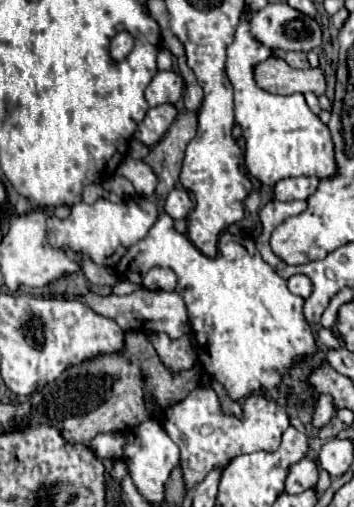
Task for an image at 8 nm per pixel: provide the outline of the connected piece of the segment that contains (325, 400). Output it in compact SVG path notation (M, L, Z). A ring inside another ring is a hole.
M321 396L321 400L317 402L317 408L315 408L315 416L313 416L313 428L323 428L329 424L329 420L333 418L335 414L335 408L333 408L333 400L331 396Z

